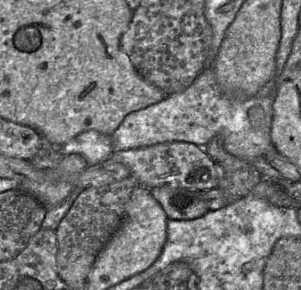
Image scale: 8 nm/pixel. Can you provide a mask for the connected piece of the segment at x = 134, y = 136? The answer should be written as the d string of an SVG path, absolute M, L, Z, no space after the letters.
M214 63L202 70L193 84L180 93L127 115L111 136L114 152L138 149L165 142L188 142L204 148L211 138L220 136L224 149L250 162L273 146L270 131L277 86L260 97L232 101L221 91L215 77Z

